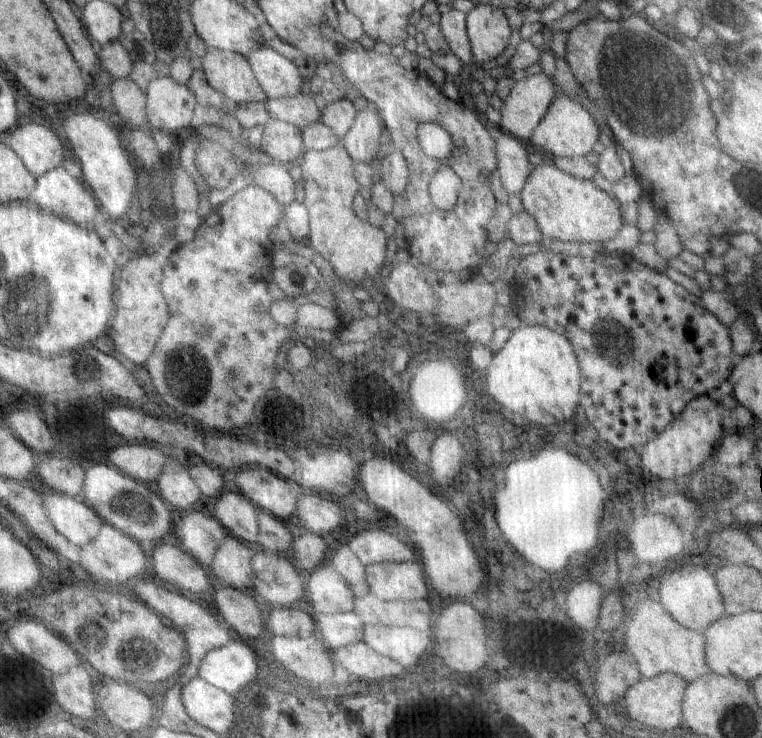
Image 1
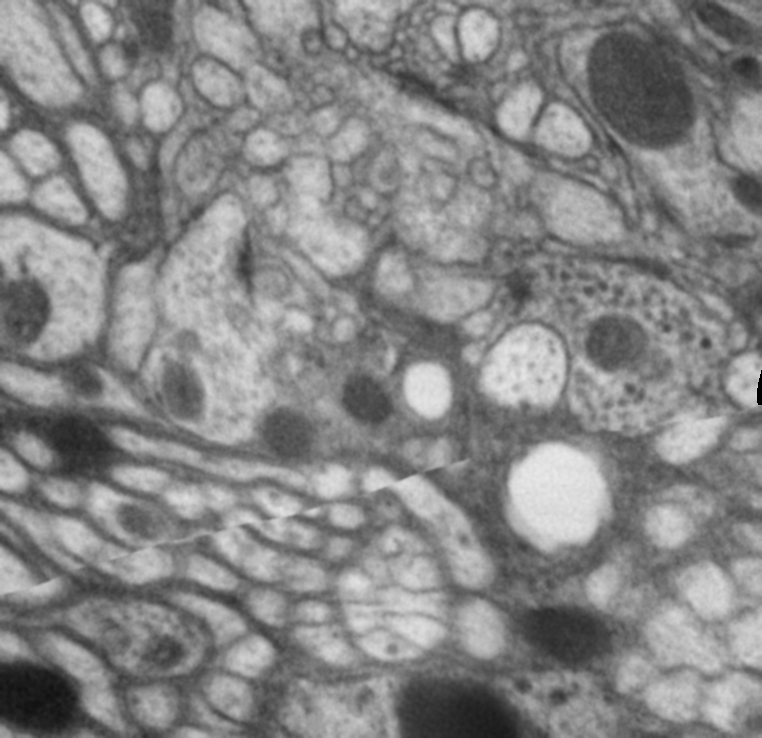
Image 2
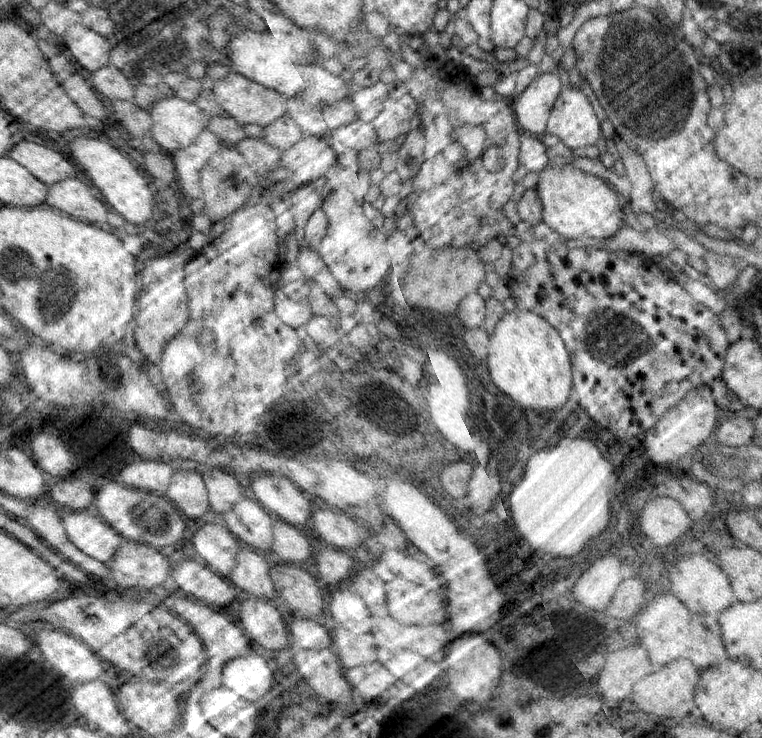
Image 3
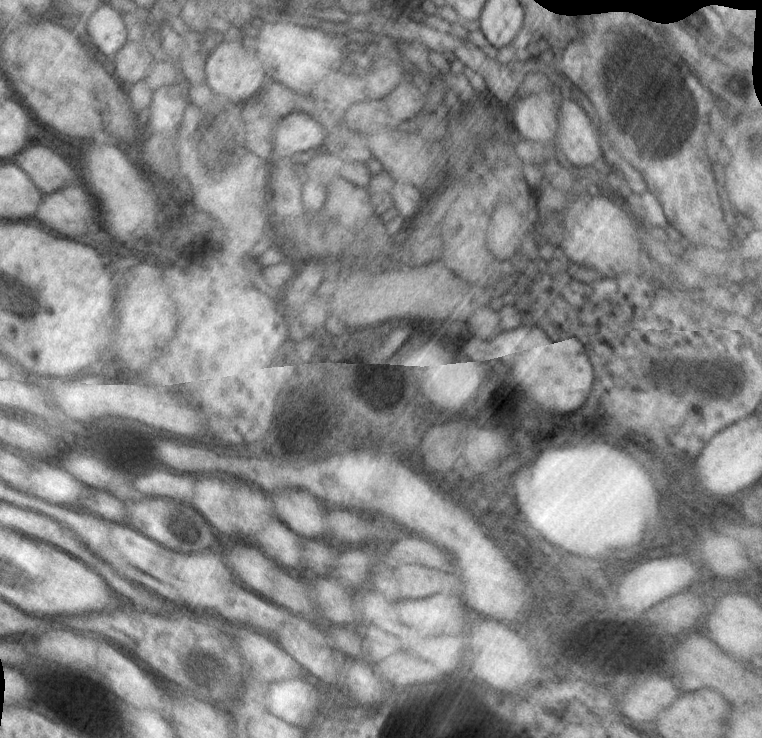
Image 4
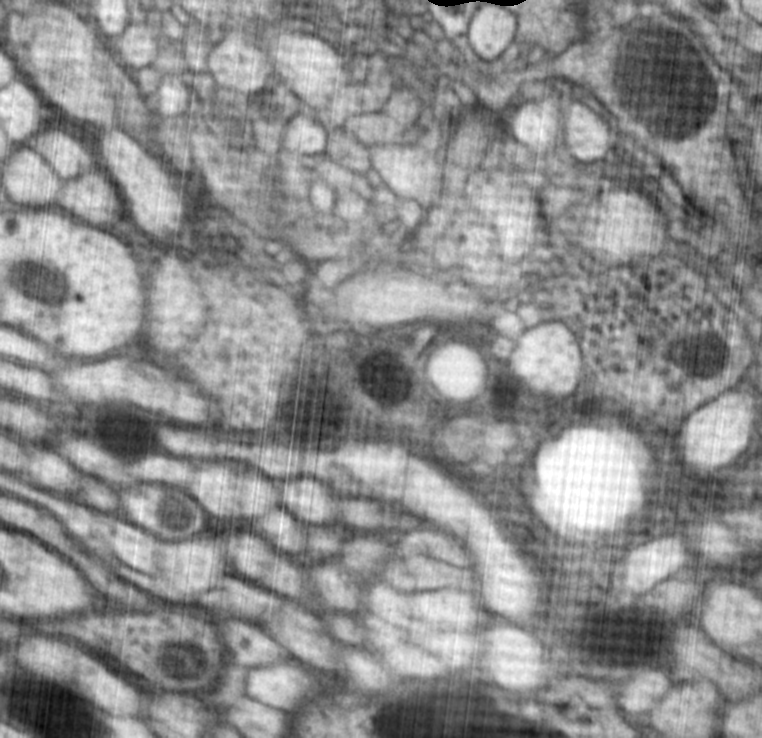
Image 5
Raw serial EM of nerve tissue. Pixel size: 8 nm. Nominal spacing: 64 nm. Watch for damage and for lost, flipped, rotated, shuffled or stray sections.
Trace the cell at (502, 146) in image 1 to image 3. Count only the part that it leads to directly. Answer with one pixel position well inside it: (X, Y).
(532, 154)

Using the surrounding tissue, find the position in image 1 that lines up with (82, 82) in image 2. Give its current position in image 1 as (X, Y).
(90, 79)

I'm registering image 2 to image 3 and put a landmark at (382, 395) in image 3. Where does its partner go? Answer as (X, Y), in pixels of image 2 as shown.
(365, 384)

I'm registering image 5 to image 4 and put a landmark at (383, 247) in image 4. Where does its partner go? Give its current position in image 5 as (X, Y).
(391, 255)

